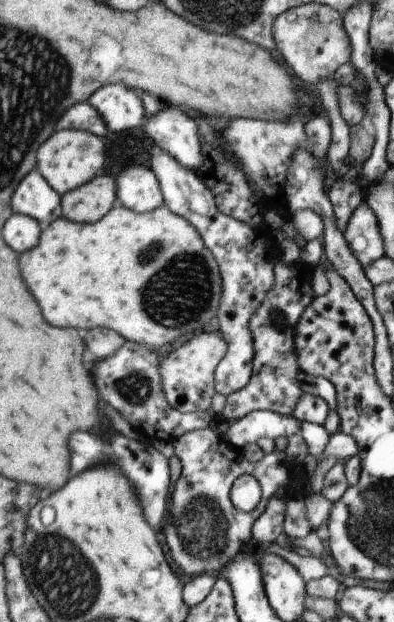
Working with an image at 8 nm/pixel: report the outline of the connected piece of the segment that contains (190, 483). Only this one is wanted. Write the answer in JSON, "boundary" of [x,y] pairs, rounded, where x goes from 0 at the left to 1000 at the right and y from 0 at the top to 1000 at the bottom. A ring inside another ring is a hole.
{"boundary":[[[528,686],[513,691],[492,691],[482,696],[470,696],[464,701],[437,711],[442,732],[457,741],[459,757],[452,770],[437,780],[434,815],[424,820],[419,834],[431,834],[416,850],[421,860],[421,873],[426,873],[426,886],[447,905],[447,912],[457,915],[472,929],[497,928],[497,924],[523,923],[541,929],[553,928],[553,918],[563,912],[574,912],[584,905],[584,899],[609,887],[609,879],[627,875],[637,863],[637,847],[650,833],[675,818],[680,804],[711,783],[718,783],[731,775],[736,765],[734,746],[726,740],[721,727],[690,725],[665,733],[650,744],[629,744],[614,728],[604,722],[589,719],[589,732],[579,715],[553,706],[548,696],[528,693]],[[609,764],[640,764],[660,775],[668,786],[668,802],[660,804],[662,812],[650,814],[632,823],[604,822],[579,802],[579,788],[589,773]]]}

